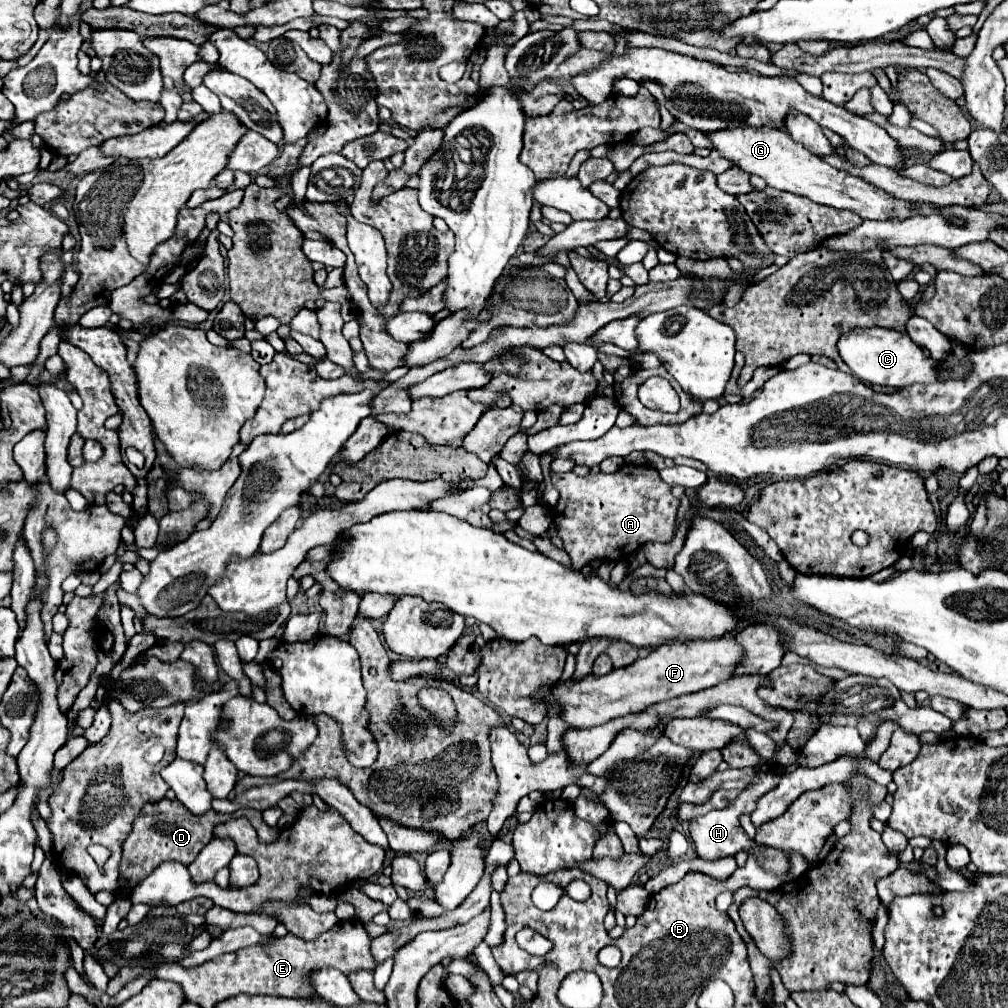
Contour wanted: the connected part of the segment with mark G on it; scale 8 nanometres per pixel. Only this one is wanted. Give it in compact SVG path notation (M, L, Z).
M735 127L729 131L715 131L709 133L709 139L713 141L713 147L729 161L733 161L743 171L757 175L765 179L765 183L773 189L787 191L799 197L807 197L817 205L827 205L833 209L853 211L861 219L875 219L875 221L887 221L887 219L907 219L915 215L915 207L907 201L901 201L893 197L891 193L885 193L883 189L875 187L873 183L867 183L861 177L855 177L843 169L837 169L823 161L821 157L815 157L813 153L807 153L801 145L795 145L791 137L785 131L775 129L747 129L747 127Z

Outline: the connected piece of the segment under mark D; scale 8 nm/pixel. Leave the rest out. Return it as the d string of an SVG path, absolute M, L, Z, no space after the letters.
M161 799L159 803L145 805L139 813L139 817L133 823L133 831L129 833L127 841L123 843L123 861L121 861L121 873L129 879L125 889L135 889L135 885L151 875L151 871L163 863L163 861L179 861L183 865L189 865L195 861L199 851L211 841L215 825L235 818L232 814L219 815L213 809L203 815L191 815L187 809L177 801Z

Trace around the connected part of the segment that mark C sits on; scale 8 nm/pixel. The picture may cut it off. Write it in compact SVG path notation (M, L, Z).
M871 327L871 329L853 329L839 339L839 353L847 367L863 381L877 383L887 387L905 387L913 383L931 383L937 379L939 363L923 353L919 345L911 341L907 333L899 333L893 329Z

